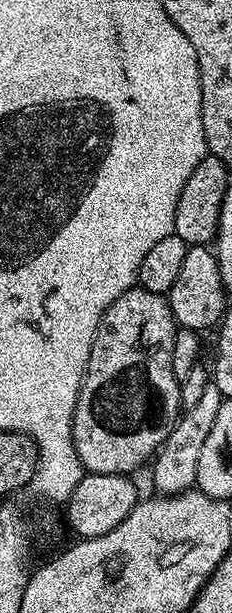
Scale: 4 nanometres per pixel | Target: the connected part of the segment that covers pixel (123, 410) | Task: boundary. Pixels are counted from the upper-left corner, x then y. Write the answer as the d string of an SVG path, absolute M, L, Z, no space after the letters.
M139 287L127 289L122 296L114 299L110 307L100 316L100 326L94 335L94 343L90 351L88 360L88 372L84 374L80 384L80 394L78 403L74 411L72 420L72 442L78 451L78 459L84 464L85 470L90 473L122 473L125 475L135 474L135 469L140 469L149 464L156 456L156 450L164 444L164 440L170 435L170 431L175 427L176 420L180 418L182 406L180 403L180 381L174 375L172 366L172 352L174 351L174 339L178 326L172 318L172 312L168 306L168 298L165 294L146 291Z

